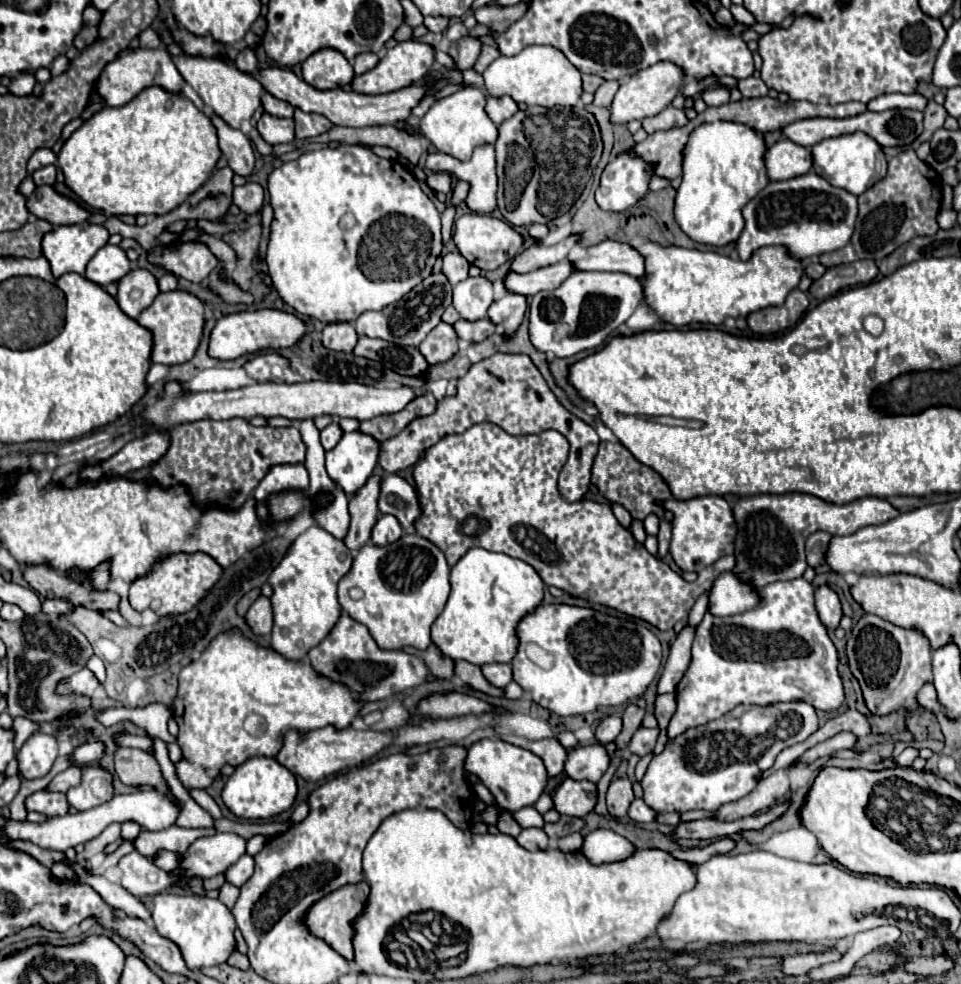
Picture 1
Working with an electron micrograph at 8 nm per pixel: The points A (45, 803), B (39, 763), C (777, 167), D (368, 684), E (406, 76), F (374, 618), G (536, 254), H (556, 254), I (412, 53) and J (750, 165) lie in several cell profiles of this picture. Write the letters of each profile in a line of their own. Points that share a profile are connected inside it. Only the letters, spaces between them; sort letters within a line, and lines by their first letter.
A
B
C
D
E I
F
G H
J

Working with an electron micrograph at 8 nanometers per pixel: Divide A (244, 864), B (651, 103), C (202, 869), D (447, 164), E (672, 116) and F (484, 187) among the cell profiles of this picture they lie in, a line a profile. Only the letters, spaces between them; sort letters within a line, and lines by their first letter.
A
B
C
D F
E

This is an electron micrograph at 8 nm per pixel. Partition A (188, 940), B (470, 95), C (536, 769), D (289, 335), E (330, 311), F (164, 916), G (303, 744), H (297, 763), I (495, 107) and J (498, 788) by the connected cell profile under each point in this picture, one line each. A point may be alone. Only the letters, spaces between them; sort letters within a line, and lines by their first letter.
A F
B
C J
D
E
G H
I

